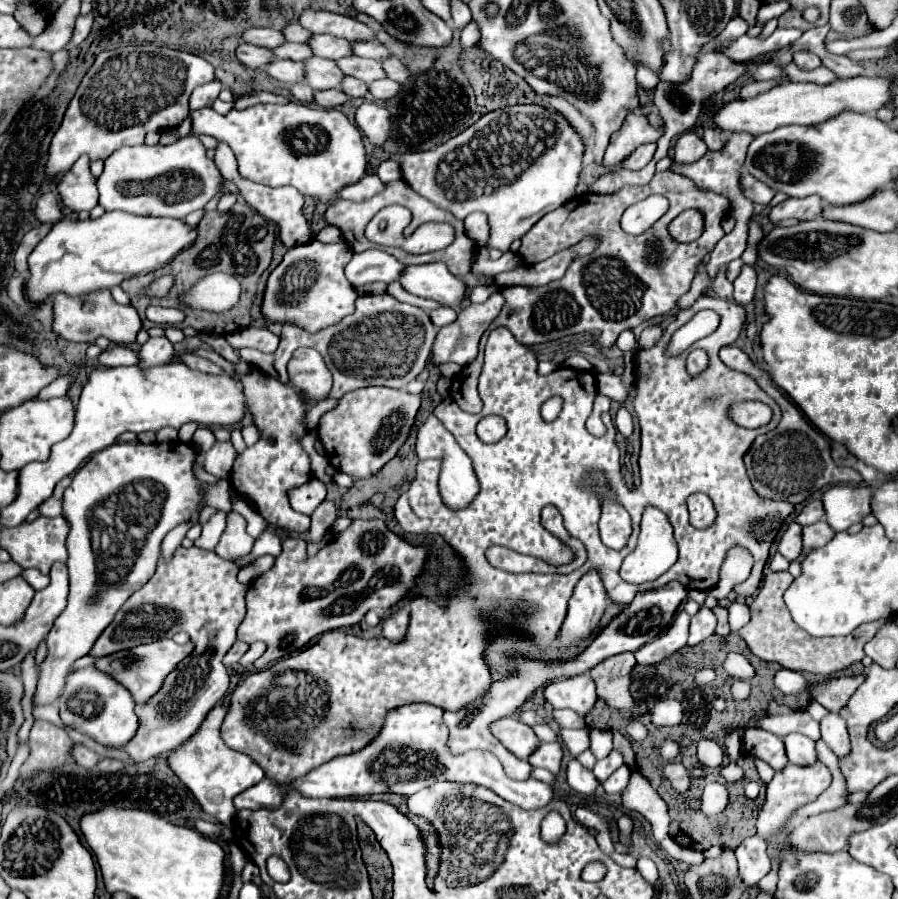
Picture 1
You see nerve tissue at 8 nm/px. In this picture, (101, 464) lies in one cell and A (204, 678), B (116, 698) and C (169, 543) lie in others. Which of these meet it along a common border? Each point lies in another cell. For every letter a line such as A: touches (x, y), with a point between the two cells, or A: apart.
A: touches (122, 606)
B: touches (63, 687)
C: touches (167, 533)

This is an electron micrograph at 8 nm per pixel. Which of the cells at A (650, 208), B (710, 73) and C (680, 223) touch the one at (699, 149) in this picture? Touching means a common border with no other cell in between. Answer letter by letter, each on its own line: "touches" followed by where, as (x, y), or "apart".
A: apart
B: touches (682, 132)
C: apart

